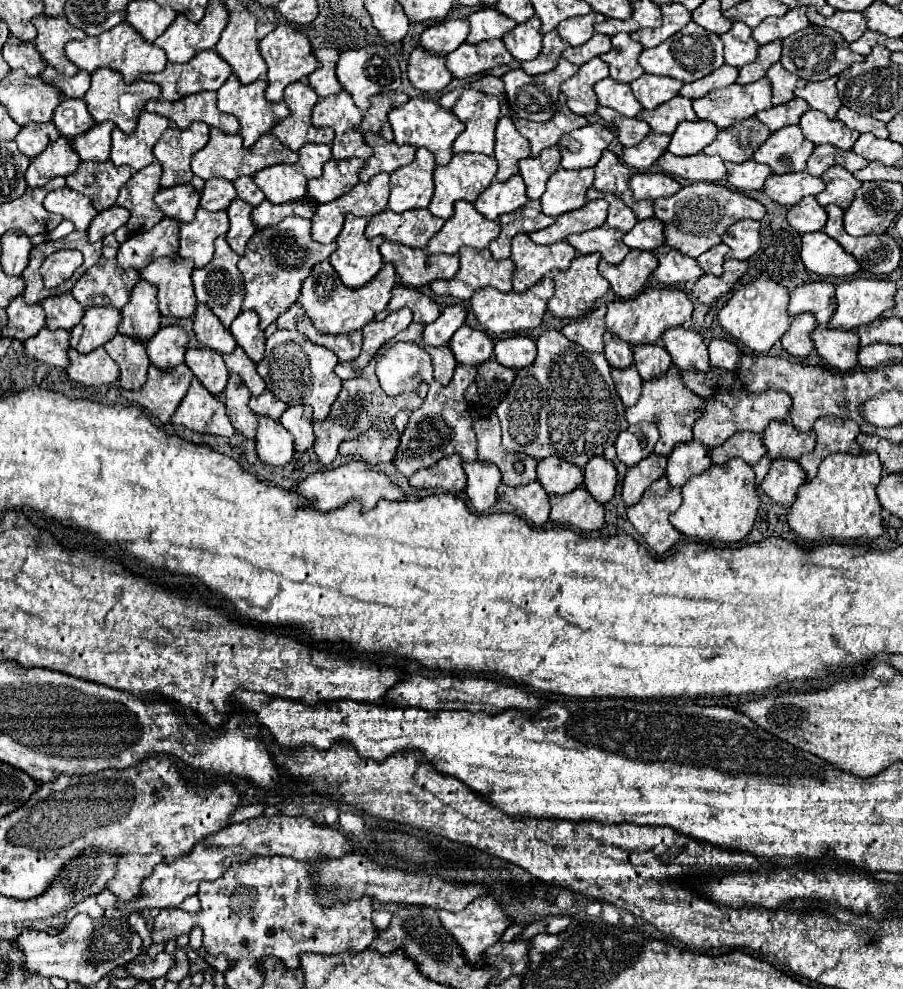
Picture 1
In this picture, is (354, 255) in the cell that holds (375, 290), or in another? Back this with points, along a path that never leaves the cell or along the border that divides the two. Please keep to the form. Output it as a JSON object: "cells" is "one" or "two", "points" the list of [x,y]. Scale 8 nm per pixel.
{"cells":"two","points":[[329,259],[331,266],[333,266],[339,278],[341,278],[343,284],[353,290],[363,288],[365,284],[371,282],[384,266],[384,263]]}

